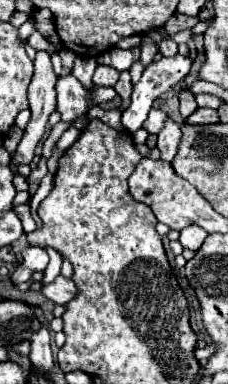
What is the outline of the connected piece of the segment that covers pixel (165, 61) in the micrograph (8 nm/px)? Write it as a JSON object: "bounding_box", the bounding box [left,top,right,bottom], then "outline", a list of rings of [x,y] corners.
{"bounding_box":[122,55,192,133],"outline":[[[174,55],[174,57],[162,57],[156,63],[150,63],[140,81],[134,83],[132,89],[132,103],[130,107],[122,113],[122,127],[128,133],[134,133],[142,127],[146,121],[154,99],[158,99],[162,93],[178,85],[190,71],[192,59],[184,55]]]}

